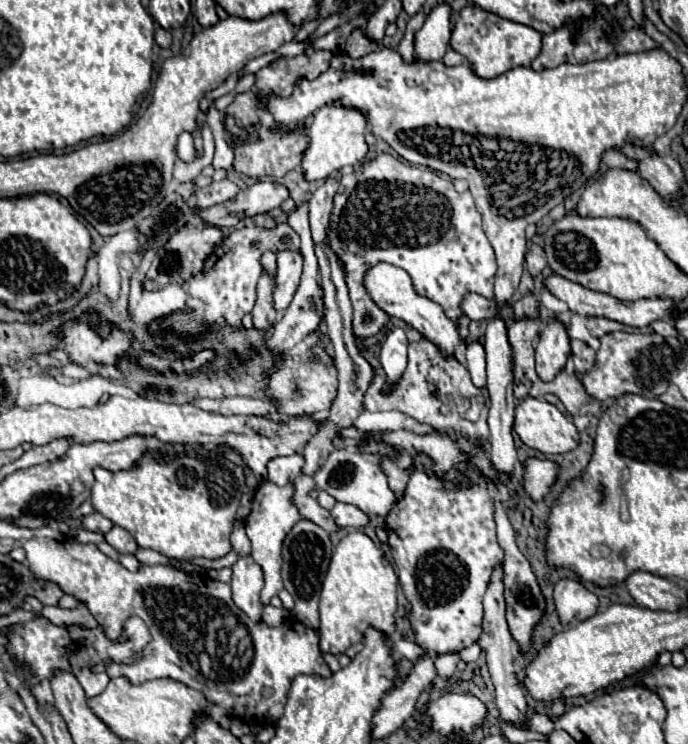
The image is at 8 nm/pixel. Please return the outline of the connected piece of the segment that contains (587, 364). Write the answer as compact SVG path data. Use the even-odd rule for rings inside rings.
M571 338L571 358L573 358L573 364L575 364L577 372L585 374L595 364L595 350L591 346L587 346L585 342Z

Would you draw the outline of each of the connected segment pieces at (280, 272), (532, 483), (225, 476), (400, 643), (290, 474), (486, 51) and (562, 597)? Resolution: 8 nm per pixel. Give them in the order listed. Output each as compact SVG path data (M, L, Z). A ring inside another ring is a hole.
M277 252L277 288L273 294L273 308L275 310L285 310L291 300L293 294L299 286L299 278L301 278L301 270L303 270L303 256L299 252Z
M529 458L527 468L523 472L523 482L525 490L531 500L543 500L543 496L549 492L551 484L557 478L557 464L551 460L539 460L539 458Z
M149 444L149 450L135 462L131 470L109 472L105 468L95 470L95 484L91 490L91 504L105 518L125 528L139 548L157 550L175 560L191 558L221 558L231 550L229 534L233 530L235 512L245 492L245 470L229 462L217 448L201 444Z
M395 638L395 644L393 646L395 646L395 652L399 656L403 656L405 660L417 660L423 654L423 650L415 642L405 640L405 638Z
M301 454L277 456L267 462L267 480L277 486L285 486L301 474L301 466L303 466Z
M465 6L455 20L451 48L467 58L469 66L475 70L477 76L495 78L497 74L503 74L511 68L531 66L533 58L541 50L541 38L543 34L533 30L531 26L505 20L493 12L481 10L479 6Z
M559 580L553 592L555 610L563 626L579 624L597 612L599 600L577 580Z

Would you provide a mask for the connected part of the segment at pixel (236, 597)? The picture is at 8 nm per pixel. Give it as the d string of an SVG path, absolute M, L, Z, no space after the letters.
M243 556L233 564L231 588L233 588L233 602L253 622L261 622L263 604L259 600L259 592L263 588L263 572L261 566L251 556Z

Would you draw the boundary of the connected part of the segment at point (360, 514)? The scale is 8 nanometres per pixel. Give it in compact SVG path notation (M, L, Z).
M337 502L335 508L331 510L331 516L337 522L337 526L341 526L341 528L363 528L369 524L369 516L353 504Z

